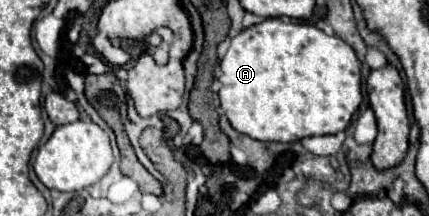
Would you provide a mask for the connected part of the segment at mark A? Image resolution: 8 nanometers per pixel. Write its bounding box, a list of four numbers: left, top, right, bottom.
[220,17,362,141]

